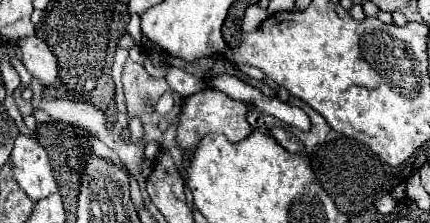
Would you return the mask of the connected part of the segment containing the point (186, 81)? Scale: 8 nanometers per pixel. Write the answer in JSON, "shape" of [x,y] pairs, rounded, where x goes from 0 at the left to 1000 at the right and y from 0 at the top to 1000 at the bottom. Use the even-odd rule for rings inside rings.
{"shape":[[[398,300],[388,327],[388,372],[398,381],[402,408],[412,408],[423,430],[437,435],[477,395],[477,368],[426,309]]]}

